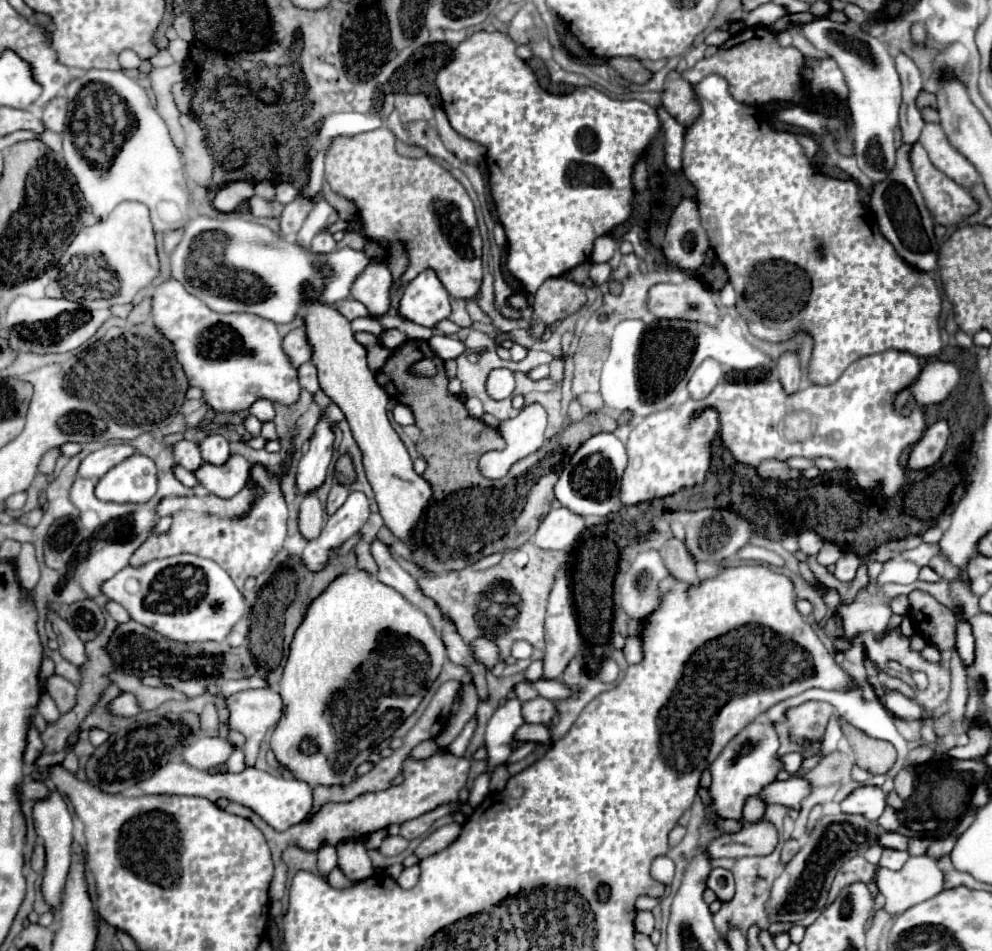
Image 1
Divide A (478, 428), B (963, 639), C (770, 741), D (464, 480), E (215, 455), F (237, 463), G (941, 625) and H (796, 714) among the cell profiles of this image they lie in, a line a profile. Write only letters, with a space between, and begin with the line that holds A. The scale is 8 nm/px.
A D
B
C
E
F
G
H

